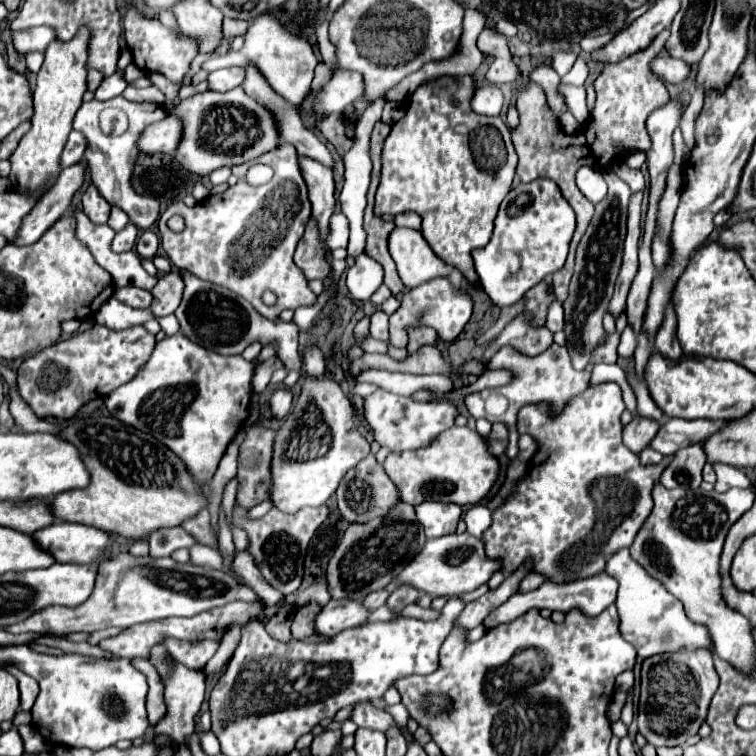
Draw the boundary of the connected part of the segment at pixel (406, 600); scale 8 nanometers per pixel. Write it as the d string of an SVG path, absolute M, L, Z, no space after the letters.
M401 586L401 588L397 588L395 592L391 592L391 596L389 596L389 600L387 600L387 606L389 606L389 610L393 610L393 612L401 612L407 604L413 604L413 602L417 600L417 596L419 596L419 592L415 592L413 588Z

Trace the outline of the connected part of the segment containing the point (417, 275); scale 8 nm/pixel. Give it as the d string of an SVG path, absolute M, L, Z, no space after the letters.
M395 228L387 240L387 246L407 288L415 288L437 276L449 276L453 270L431 252L419 230Z

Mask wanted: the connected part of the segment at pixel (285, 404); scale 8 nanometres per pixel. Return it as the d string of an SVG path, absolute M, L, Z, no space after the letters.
M277 388L271 396L271 412L275 418L285 418L287 412L291 410L293 402L293 392L287 388Z

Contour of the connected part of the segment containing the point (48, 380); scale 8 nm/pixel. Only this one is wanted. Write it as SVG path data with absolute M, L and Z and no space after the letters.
M95 324L81 334L73 334L69 340L61 340L55 346L25 358L17 370L19 394L39 418L53 416L71 420L87 402L105 398L109 392L129 382L149 360L153 348L155 336L143 326L111 330Z

